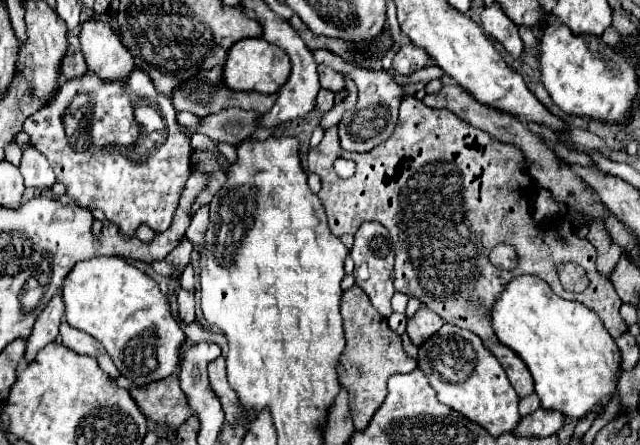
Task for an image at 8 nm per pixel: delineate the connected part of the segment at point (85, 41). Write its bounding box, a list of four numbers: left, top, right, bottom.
[80,21,134,81]

